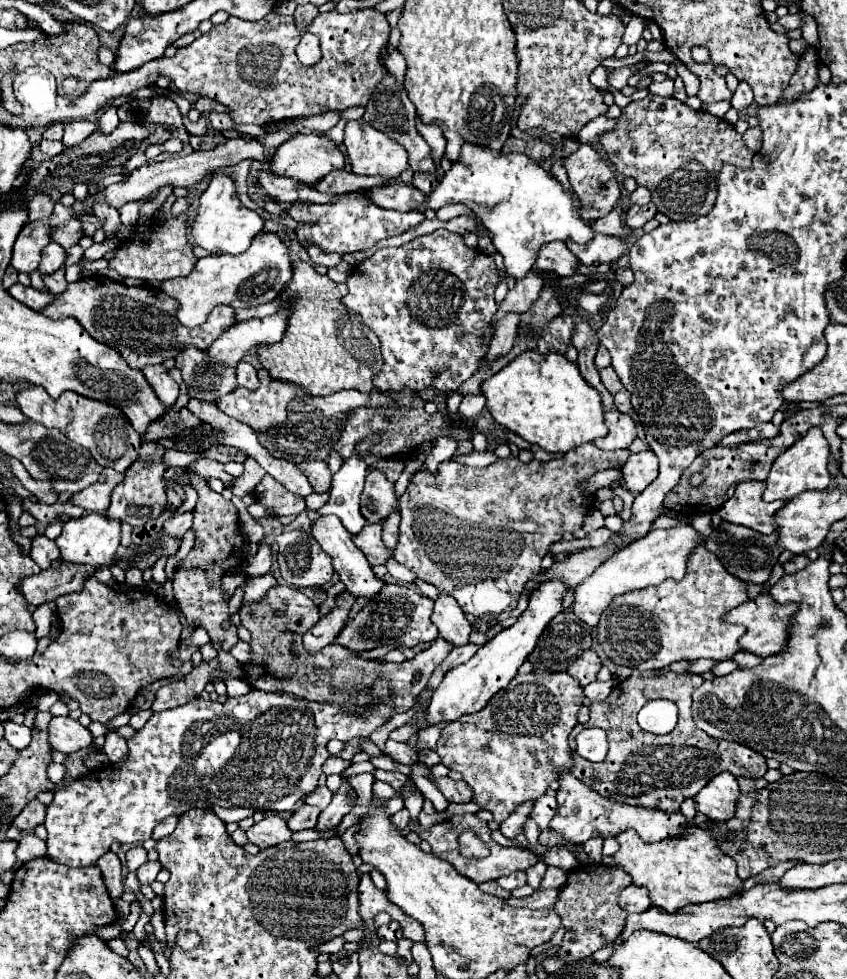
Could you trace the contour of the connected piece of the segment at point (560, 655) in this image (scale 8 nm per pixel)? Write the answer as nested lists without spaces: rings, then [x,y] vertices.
[[[560,612],[558,616],[552,618],[552,622],[548,624],[548,628],[542,632],[542,636],[538,638],[538,644],[534,648],[534,652],[528,656],[534,672],[566,672],[568,666],[580,658],[580,654],[584,650],[592,648],[592,630],[588,626],[584,626],[584,622],[580,622],[580,618],[576,618],[572,612]]]

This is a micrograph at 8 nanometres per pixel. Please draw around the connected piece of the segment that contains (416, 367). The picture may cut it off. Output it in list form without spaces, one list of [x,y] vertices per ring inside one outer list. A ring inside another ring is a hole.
[[[436,230],[432,234],[418,236],[398,248],[376,250],[368,260],[358,264],[346,282],[348,294],[344,304],[358,312],[362,322],[380,338],[384,366],[380,374],[376,374],[374,388],[388,394],[402,388],[420,392],[428,386],[450,392],[468,380],[476,372],[480,360],[486,356],[482,338],[492,336],[488,326],[496,312],[496,284],[498,268],[494,258],[478,248],[468,248],[460,234],[448,230]],[[430,372],[440,372],[440,376],[432,378]]]

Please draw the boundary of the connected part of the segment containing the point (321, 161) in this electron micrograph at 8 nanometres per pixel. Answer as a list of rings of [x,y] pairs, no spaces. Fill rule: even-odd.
[[[298,134],[298,136],[294,136],[294,138],[290,138],[290,140],[286,140],[284,144],[278,146],[276,158],[274,158],[270,170],[274,174],[288,176],[288,178],[294,178],[294,180],[304,182],[304,184],[316,184],[330,170],[344,168],[344,166],[346,166],[344,154],[340,152],[340,148],[328,136],[320,136],[320,134]]]

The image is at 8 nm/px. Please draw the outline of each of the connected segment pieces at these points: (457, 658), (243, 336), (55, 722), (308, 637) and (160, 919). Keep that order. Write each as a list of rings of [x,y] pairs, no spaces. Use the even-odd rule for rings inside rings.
[[[466,644],[466,646],[455,647],[448,656],[446,656],[446,660],[434,670],[434,674],[432,674],[432,678],[430,678],[430,682],[440,682],[442,680],[442,676],[450,670],[450,668],[454,668],[454,666],[458,666],[467,662],[476,654],[476,650],[478,650],[480,646],[474,646],[474,644]]]
[[[280,310],[268,318],[236,322],[206,350],[206,354],[208,358],[212,358],[212,362],[234,368],[242,360],[242,356],[258,344],[278,342],[286,330],[286,320],[288,312]]]
[[[54,716],[48,724],[48,742],[54,750],[70,754],[92,744],[92,734],[70,716]]]
[[[342,592],[340,598],[336,600],[336,606],[332,608],[332,612],[326,614],[324,618],[320,618],[320,622],[308,634],[304,634],[304,648],[310,652],[316,652],[316,650],[322,650],[324,646],[328,646],[336,638],[336,634],[344,628],[348,610],[352,608],[354,600],[356,600],[354,596],[350,596],[348,592]]]
[[[155,911],[151,917],[150,923],[154,928],[154,935],[159,940],[160,944],[163,947],[165,957],[169,959],[172,948],[167,944],[166,934],[165,934],[165,919],[162,911]]]

